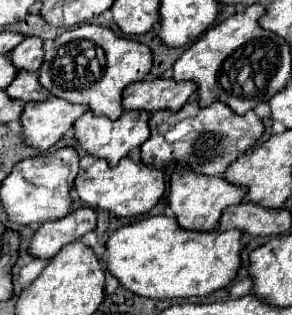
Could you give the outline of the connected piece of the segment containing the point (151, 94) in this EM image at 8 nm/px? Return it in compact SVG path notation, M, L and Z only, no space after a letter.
M144 79L128 85L122 91L122 107L128 111L178 111L190 97L196 85L192 81L176 83L174 79Z

